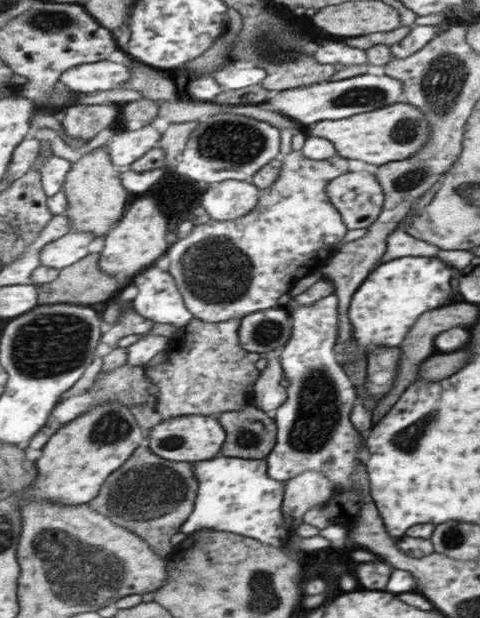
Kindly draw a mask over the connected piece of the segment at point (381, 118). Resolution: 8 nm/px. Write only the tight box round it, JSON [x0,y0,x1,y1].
[303,101,429,166]

